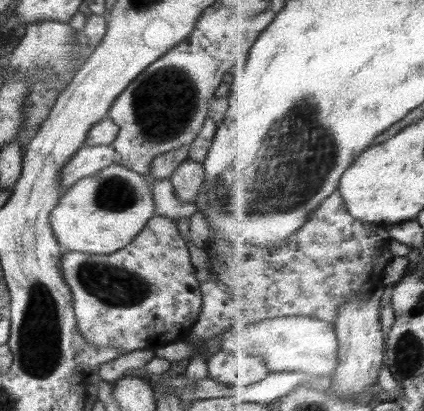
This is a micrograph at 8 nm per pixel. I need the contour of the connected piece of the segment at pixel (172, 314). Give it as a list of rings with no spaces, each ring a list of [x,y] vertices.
[[[153,215],[151,219],[147,220],[147,224],[143,226],[143,229],[137,233],[134,241],[131,241],[131,243],[123,247],[123,249],[119,249],[109,255],[81,253],[79,251],[67,252],[63,250],[63,254],[61,254],[61,258],[59,258],[59,269],[61,269],[61,273],[63,273],[63,281],[67,281],[67,287],[71,289],[76,327],[80,337],[86,343],[89,343],[95,348],[112,348],[121,352],[131,352],[141,349],[155,350],[169,343],[177,342],[179,339],[184,339],[189,335],[190,328],[198,319],[199,312],[201,312],[201,304],[203,304],[203,301],[201,301],[201,289],[199,289],[202,274],[199,273],[191,263],[189,249],[187,249],[185,241],[179,235],[177,222],[178,221],[170,221],[167,217]]]

